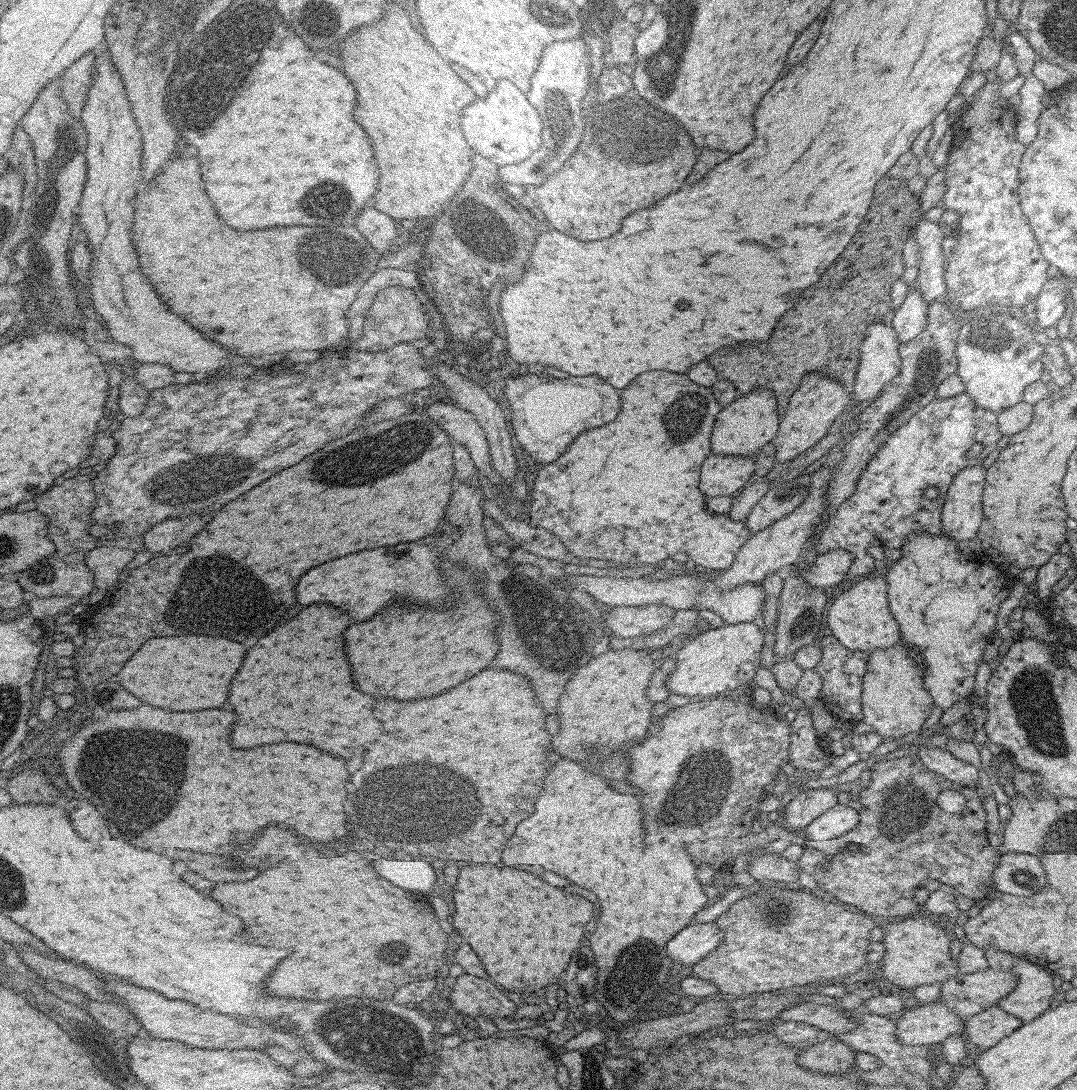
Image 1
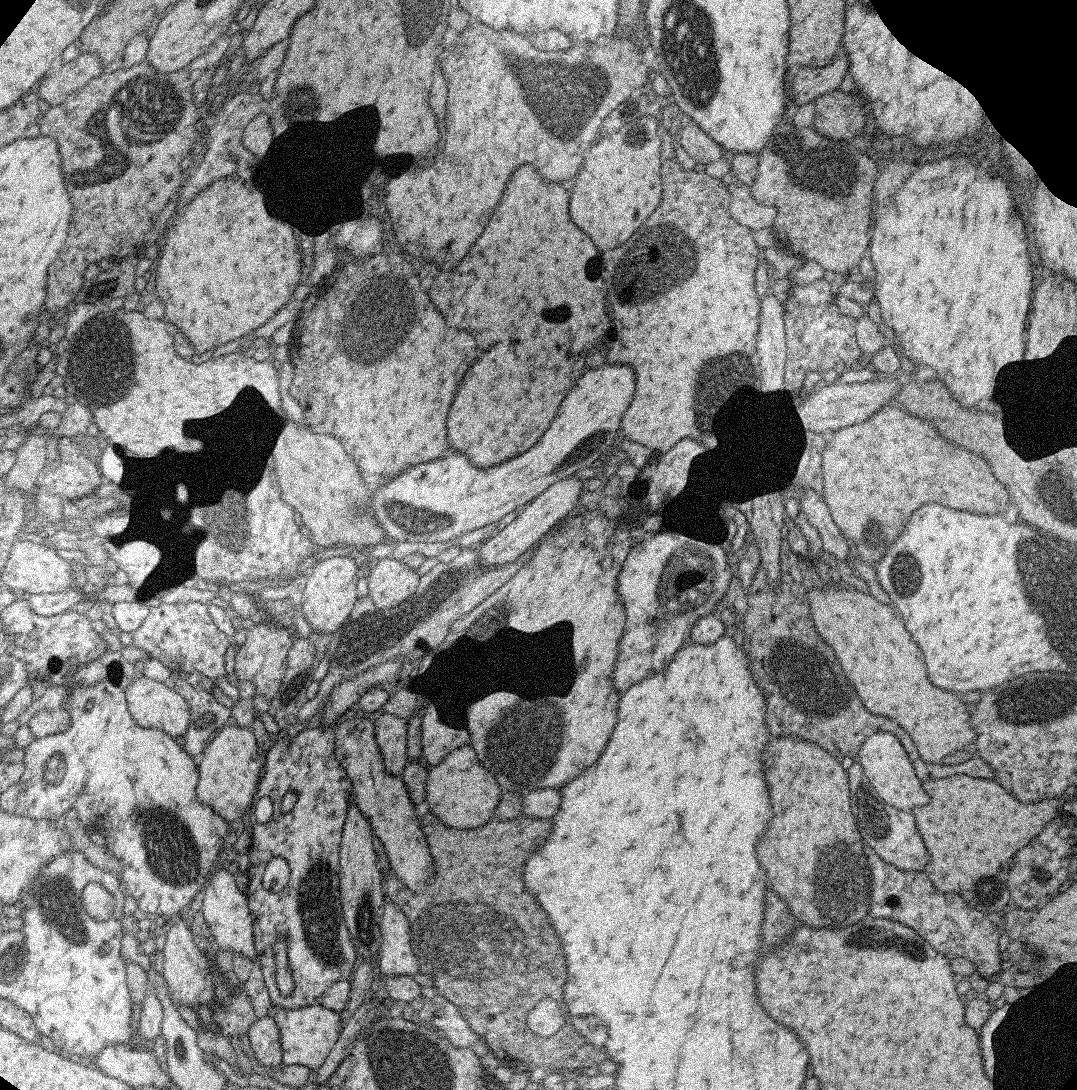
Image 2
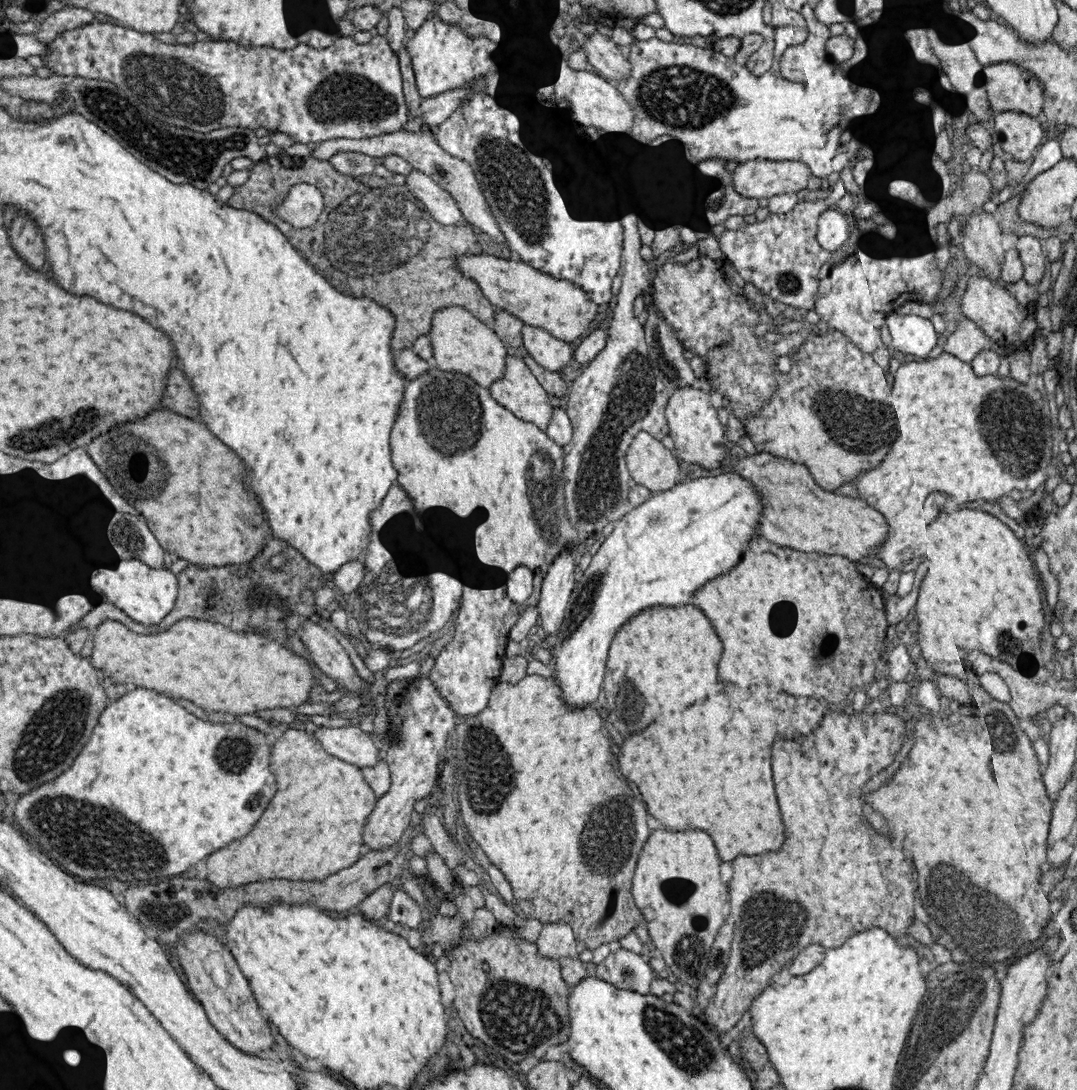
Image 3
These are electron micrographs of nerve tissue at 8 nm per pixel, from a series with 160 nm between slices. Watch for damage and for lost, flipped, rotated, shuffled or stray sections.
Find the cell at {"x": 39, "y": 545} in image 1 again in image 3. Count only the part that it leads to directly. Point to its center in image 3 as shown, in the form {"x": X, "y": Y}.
{"x": 550, "y": 1078}

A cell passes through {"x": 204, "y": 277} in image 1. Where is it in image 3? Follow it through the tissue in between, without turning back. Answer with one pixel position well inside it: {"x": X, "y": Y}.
{"x": 312, "y": 826}

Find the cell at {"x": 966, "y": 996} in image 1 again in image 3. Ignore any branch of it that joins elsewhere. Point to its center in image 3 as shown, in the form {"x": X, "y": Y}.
{"x": 957, "y": 61}

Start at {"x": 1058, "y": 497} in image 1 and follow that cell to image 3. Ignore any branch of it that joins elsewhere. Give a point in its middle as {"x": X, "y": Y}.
{"x": 602, "y": 52}

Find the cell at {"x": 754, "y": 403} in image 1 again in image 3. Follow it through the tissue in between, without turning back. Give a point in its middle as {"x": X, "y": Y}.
{"x": 460, "y": 343}

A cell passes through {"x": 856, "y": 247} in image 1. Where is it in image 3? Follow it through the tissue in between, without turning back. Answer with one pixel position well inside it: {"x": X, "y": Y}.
{"x": 371, "y": 241}

